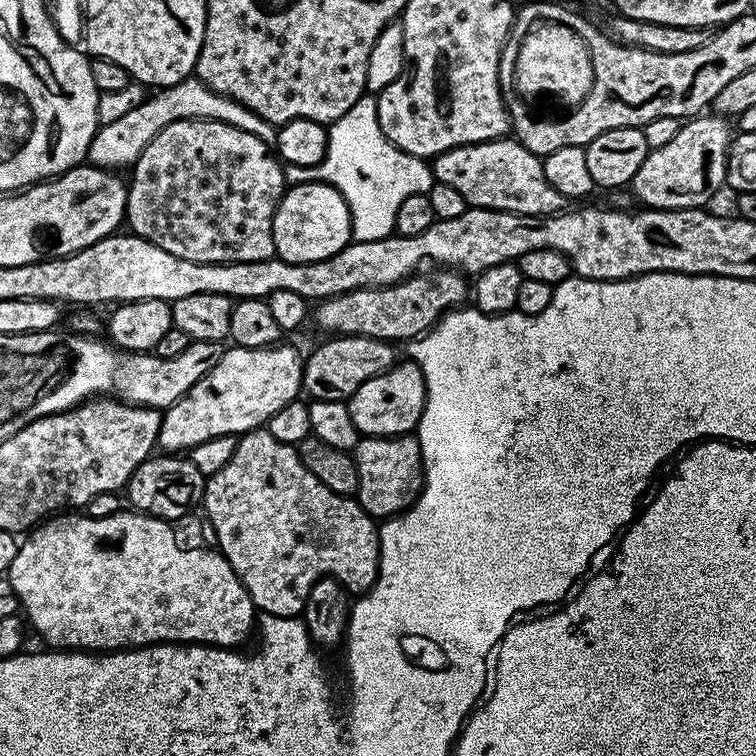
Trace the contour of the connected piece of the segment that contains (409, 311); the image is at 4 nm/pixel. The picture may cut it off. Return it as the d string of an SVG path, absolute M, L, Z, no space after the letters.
M421 270L402 282L385 288L359 288L331 296L315 305L314 320L328 334L369 336L389 342L407 342L423 336L445 312L461 307L469 299L470 284L455 270Z

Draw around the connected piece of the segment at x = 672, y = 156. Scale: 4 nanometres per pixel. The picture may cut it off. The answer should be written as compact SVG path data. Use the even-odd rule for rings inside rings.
M700 114L695 118L689 119L687 122L681 123L680 132L674 134L674 139L671 142L666 142L666 146L661 148L653 148L649 151L646 162L642 162L642 166L638 166L638 174L634 174L630 185L630 192L633 197L638 201L641 200L641 205L644 208L704 208L707 205L707 200L715 194L716 191L721 187L725 187L728 179L728 145L732 143L734 139L734 132L728 129L729 121L725 117L718 116L715 114Z

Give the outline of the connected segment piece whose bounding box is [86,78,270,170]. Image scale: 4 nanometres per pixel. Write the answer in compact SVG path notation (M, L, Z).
M189 78L178 82L169 88L159 89L149 100L136 104L133 108L125 110L121 116L113 118L109 124L101 123L97 127L94 138L88 147L86 157L89 165L109 170L127 169L135 164L140 152L146 150L146 146L158 135L163 128L170 126L170 122L179 120L217 120L226 122L238 130L246 130L246 134L254 134L258 138L267 141L270 136L270 126L258 114L254 114L246 106L242 106L236 100L220 96L217 92L211 92L204 83L195 78Z

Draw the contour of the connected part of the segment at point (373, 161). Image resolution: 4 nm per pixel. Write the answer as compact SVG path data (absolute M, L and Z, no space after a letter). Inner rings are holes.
M368 94L330 125L322 162L318 162L315 169L299 168L290 176L292 184L308 184L314 179L334 186L342 194L352 219L352 240L381 240L393 235L398 206L402 206L410 194L427 194L434 183L432 169L421 157L406 154L382 134L376 101Z

